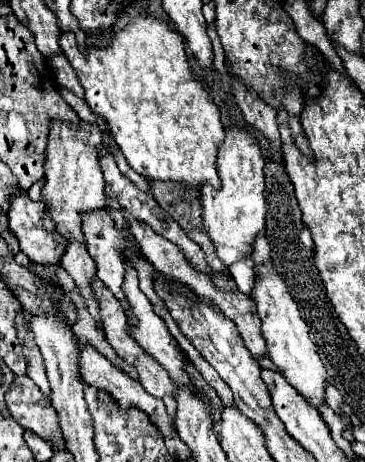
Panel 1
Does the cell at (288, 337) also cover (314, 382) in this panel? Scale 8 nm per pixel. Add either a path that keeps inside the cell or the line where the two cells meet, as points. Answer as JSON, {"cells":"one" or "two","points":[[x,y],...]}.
{"cells":"one","points":[[305,360]]}

